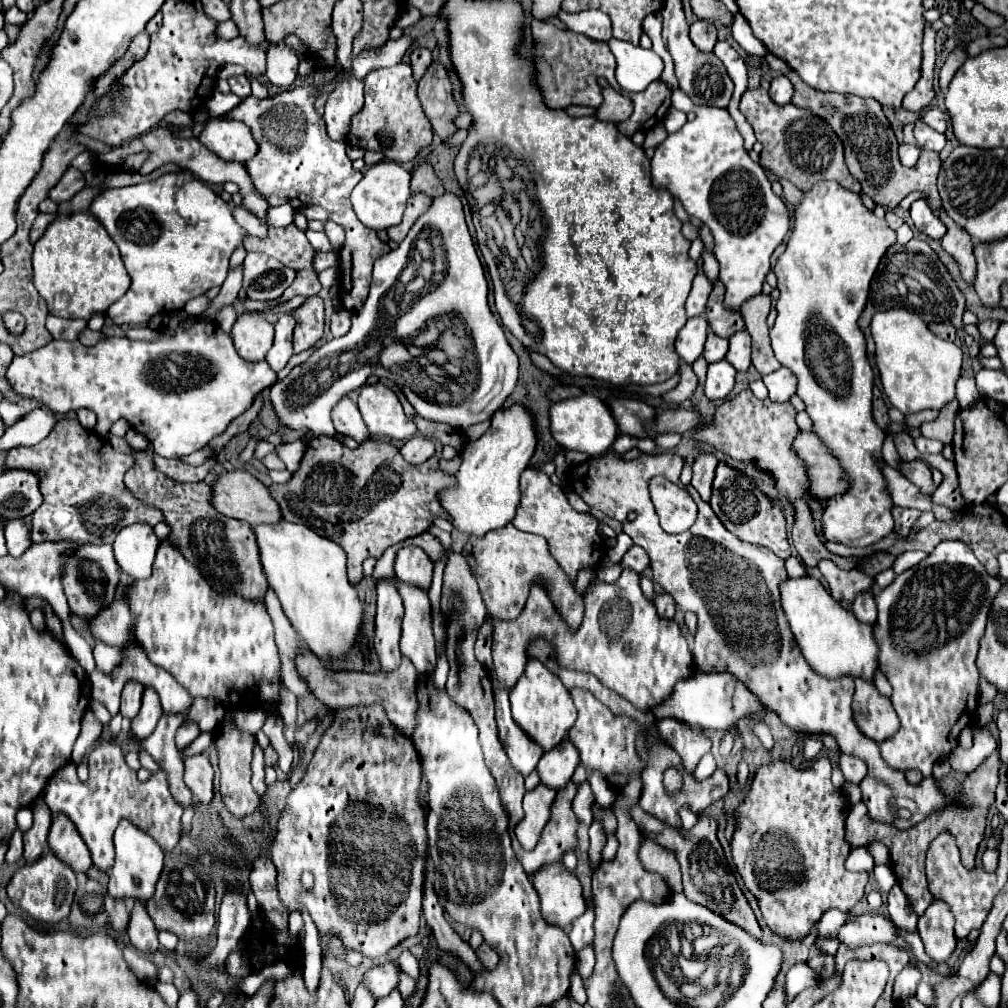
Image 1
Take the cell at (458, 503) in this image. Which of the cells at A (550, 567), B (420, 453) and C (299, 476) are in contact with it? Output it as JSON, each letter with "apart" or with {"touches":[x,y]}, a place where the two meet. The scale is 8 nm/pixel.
{"A":{"touches":[496,529]},"B":"apart","C":{"touches":[438,496]}}

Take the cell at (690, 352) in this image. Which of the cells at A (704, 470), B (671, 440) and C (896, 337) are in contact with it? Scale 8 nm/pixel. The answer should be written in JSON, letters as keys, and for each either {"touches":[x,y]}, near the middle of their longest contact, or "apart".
{"A":"apart","B":"apart","C":"apart"}

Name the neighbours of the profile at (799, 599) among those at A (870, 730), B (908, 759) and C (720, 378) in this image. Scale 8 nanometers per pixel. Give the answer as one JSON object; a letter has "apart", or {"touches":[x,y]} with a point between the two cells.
{"A":{"touches":[864,679]},"B":{"touches":[877,645]},"C":"apart"}

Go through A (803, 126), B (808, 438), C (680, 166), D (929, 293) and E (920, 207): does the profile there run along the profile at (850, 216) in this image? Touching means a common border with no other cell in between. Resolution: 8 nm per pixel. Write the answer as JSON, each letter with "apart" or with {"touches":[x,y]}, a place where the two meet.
{"A":{"touches":[833,181]},"B":{"touches":[838,460]},"C":{"touches":[790,226]},"D":{"touches":[869,290]},"E":"apart"}

